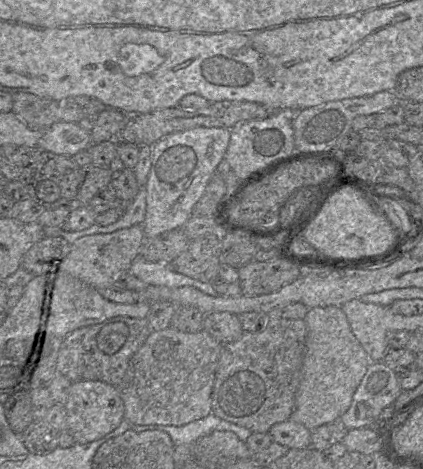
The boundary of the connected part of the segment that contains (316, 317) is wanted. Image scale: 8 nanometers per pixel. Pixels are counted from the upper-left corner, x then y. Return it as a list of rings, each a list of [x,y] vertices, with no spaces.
[[[340,306],[308,308],[305,354],[300,382],[290,420],[313,429],[336,420],[348,410],[353,395],[371,363],[366,351],[351,331]]]

